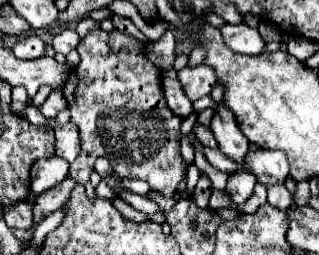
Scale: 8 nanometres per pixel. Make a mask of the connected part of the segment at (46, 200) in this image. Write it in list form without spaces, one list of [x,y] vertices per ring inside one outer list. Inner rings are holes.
[[[68,177],[68,179],[64,179],[64,183],[60,183],[60,187],[54,187],[52,191],[46,191],[44,195],[38,195],[36,197],[34,223],[40,223],[48,213],[60,209],[68,201],[74,187],[76,187],[76,181],[72,177]]]

